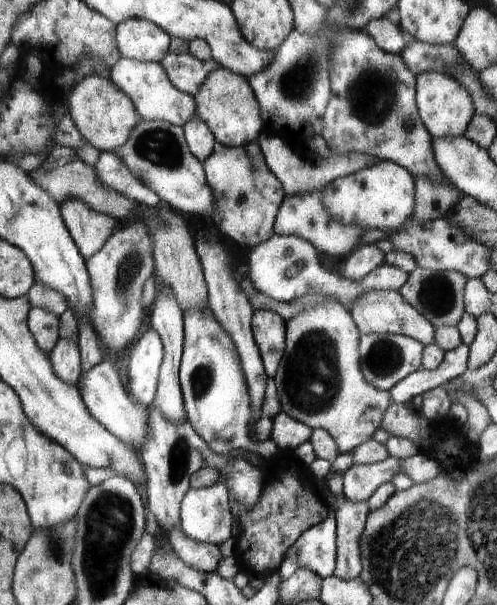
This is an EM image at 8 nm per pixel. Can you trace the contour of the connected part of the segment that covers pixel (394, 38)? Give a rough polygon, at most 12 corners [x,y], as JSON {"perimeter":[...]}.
{"perimeter":[[393,17],[367,25],[382,50],[400,55],[410,37]]}

